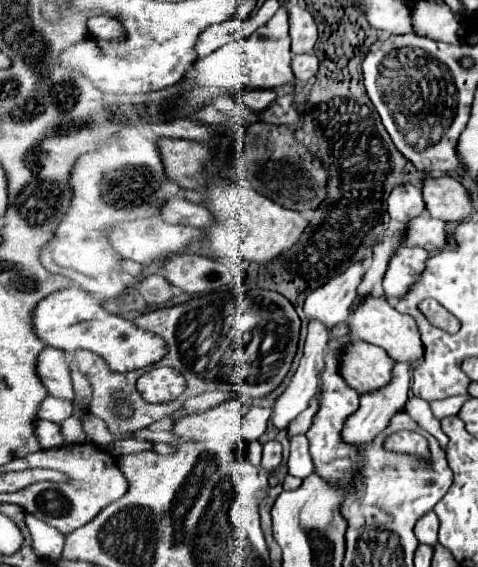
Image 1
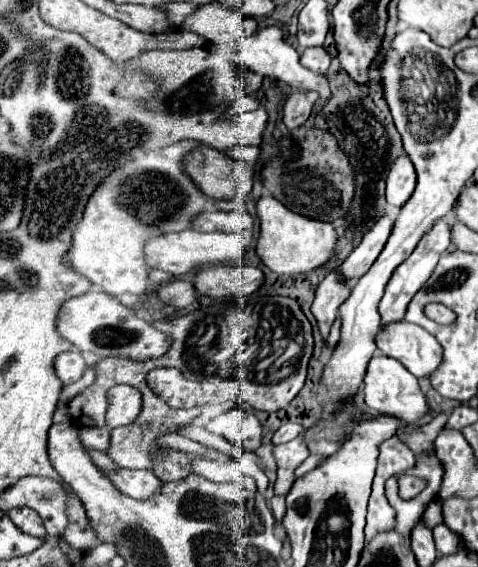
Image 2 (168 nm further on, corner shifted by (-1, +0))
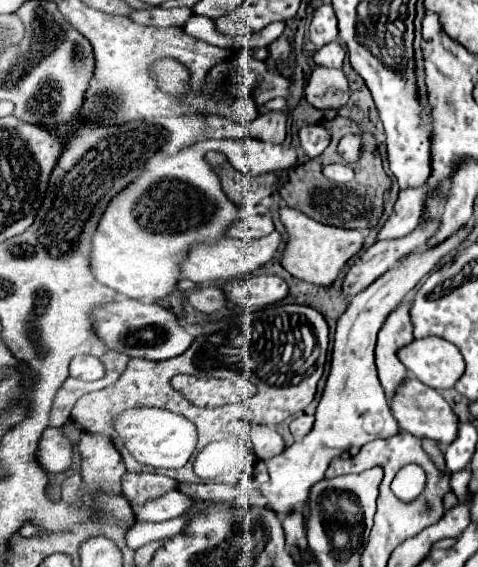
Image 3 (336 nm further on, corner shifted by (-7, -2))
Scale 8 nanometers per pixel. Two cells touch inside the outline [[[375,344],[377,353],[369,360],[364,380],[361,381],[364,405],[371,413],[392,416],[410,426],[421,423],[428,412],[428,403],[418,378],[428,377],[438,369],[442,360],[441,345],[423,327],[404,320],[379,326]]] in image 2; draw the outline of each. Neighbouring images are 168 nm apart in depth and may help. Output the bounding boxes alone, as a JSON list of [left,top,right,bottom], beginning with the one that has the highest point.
[[376,321,442,377],[361,353,428,426]]

